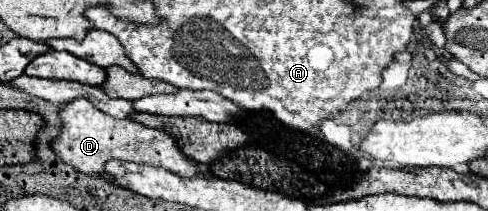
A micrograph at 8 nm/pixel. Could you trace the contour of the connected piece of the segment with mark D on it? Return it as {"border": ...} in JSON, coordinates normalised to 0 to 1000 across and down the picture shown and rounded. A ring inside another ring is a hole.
{"border":[[[164,460],[131,498],[123,526],[123,564],[131,592],[119,659],[107,678],[107,706],[131,773],[148,782],[172,829],[205,839],[205,820],[213,820],[217,763],[242,754],[242,763],[275,763],[275,773],[336,791],[352,820],[369,820],[369,839],[402,839],[402,820],[439,839],[430,791],[414,791],[402,782],[398,763],[385,763],[385,744],[369,725],[369,697],[361,687],[361,668],[352,668],[352,649],[344,649],[344,630],[295,602],[266,564],[234,564],[197,517],[180,469]]]}

